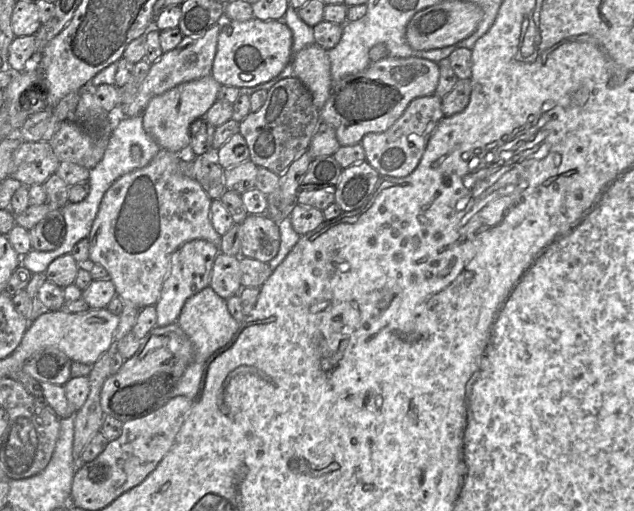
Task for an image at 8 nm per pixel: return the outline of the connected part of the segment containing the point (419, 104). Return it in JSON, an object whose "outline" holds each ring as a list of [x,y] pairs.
{"outline":[[[433,94],[413,99],[400,118],[382,133],[366,134],[360,144],[367,161],[380,176],[403,178],[410,175],[418,166],[431,135],[445,117],[441,99]]]}

